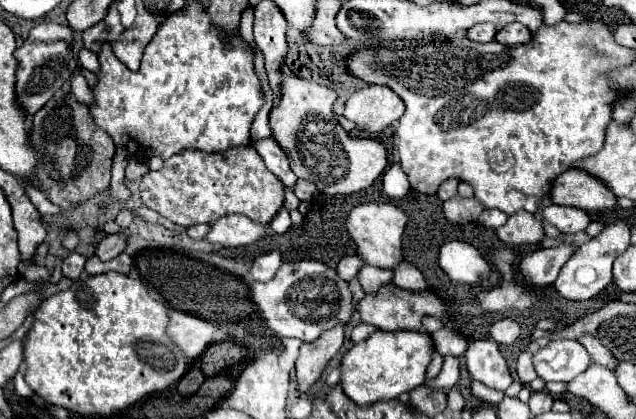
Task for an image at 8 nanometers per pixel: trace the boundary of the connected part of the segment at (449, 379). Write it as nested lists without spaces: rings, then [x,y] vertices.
[[[446,356],[442,372],[436,378],[428,380],[426,386],[432,388],[432,390],[444,390],[444,392],[448,392],[450,388],[456,386],[456,382],[458,382],[458,360],[452,358],[452,356]]]

